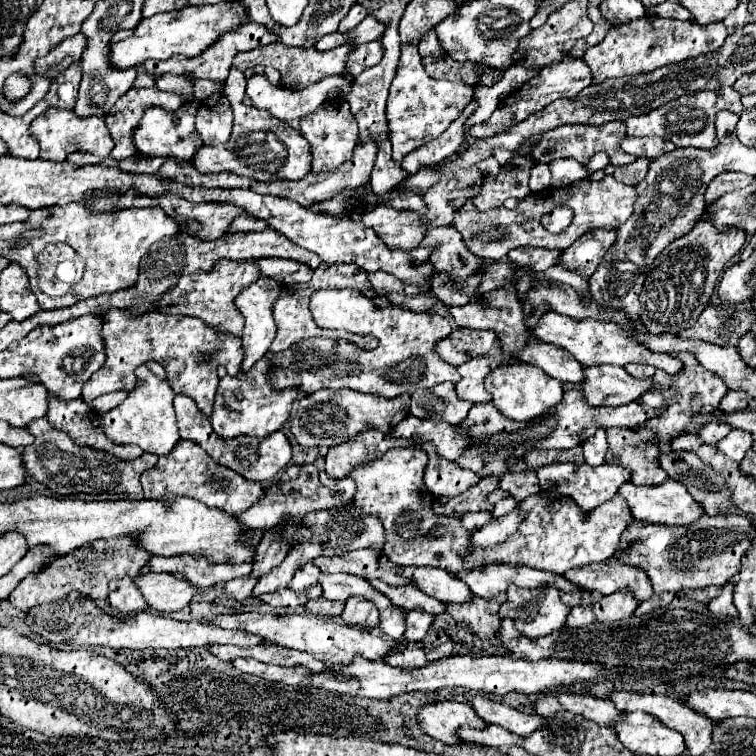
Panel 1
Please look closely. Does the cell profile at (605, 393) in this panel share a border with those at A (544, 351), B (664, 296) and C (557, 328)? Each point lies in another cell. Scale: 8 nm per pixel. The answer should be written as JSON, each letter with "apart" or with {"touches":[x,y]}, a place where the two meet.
{"A":{"touches":[584,375]},"B":"apart","C":{"touches":[605,364]}}

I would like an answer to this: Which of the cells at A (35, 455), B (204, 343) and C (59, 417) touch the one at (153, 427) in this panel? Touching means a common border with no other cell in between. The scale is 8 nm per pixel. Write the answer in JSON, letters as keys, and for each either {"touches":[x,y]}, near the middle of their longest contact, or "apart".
{"A":{"touches":[151,453]},"B":{"touches":[171,387]},"C":{"touches":[113,441]}}

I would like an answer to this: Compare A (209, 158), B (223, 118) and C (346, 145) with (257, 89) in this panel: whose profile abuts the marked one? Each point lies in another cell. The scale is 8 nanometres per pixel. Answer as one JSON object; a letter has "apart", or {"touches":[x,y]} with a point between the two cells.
{"A":{"touches":[260,108]},"B":"apart","C":{"touches":[319,106]}}

